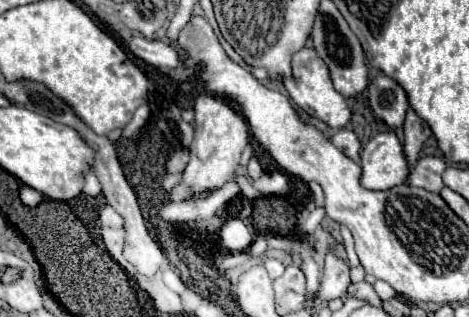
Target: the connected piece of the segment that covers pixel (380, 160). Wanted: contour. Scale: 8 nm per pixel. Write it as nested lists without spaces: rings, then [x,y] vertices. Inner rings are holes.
[[[380,132],[362,150],[362,186],[368,190],[388,190],[404,182],[410,174],[404,148],[394,132]]]

